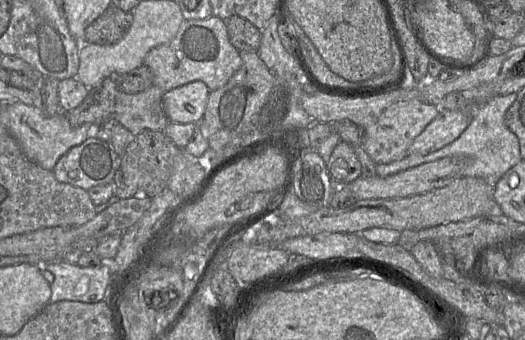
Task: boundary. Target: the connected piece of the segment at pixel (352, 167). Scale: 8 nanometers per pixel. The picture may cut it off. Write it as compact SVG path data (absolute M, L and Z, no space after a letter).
M340 141L327 163L327 169L336 184L349 184L361 176L361 163L354 147Z

